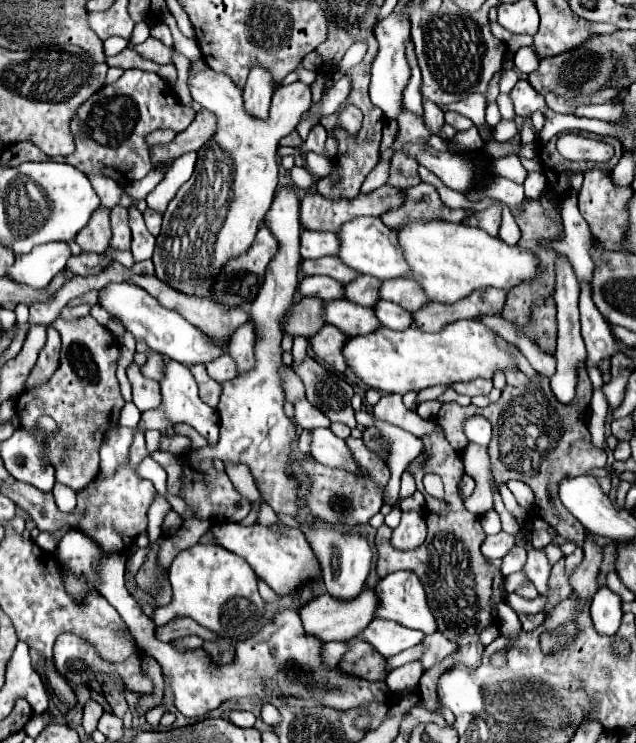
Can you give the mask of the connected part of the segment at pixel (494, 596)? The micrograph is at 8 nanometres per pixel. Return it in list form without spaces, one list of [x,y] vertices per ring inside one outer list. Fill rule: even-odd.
[[[429,435],[429,437],[425,437],[425,441],[431,443],[427,461],[417,463],[415,467],[409,467],[409,471],[415,473],[417,489],[425,495],[425,501],[427,501],[425,519],[427,519],[429,535],[421,547],[417,547],[413,551],[399,551],[389,541],[391,529],[387,525],[379,527],[377,537],[375,537],[375,545],[379,551],[377,573],[379,573],[379,577],[385,577],[387,573],[393,573],[399,569],[409,569],[409,571],[417,573],[425,591],[427,591],[429,605],[431,605],[433,615],[437,619],[439,631],[447,639],[459,643],[459,651],[455,655],[443,659],[433,669],[425,671],[419,681],[423,707],[431,709],[431,711],[439,711],[445,717],[445,721],[451,721],[453,713],[449,713],[449,709],[443,709],[443,705],[439,705],[437,681],[447,669],[455,667],[457,663],[467,665],[467,643],[479,643],[479,633],[483,631],[483,627],[495,623],[495,619],[497,619],[495,605],[501,601],[501,593],[499,593],[501,573],[491,563],[487,563],[487,559],[481,555],[479,547],[485,539],[485,533],[481,529],[481,521],[477,515],[465,511],[463,499],[459,497],[457,485],[459,485],[461,477],[465,475],[465,471],[463,471],[461,459],[457,457],[457,451],[441,435]],[[425,473],[437,473],[443,479],[443,483],[445,483],[445,497],[443,499],[435,499],[429,493],[425,493],[425,489],[421,485],[421,479]]]

